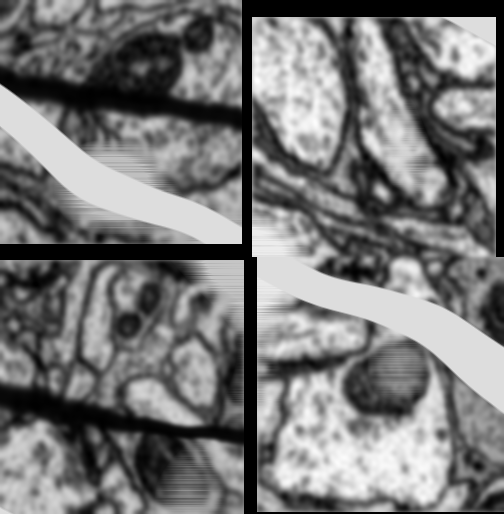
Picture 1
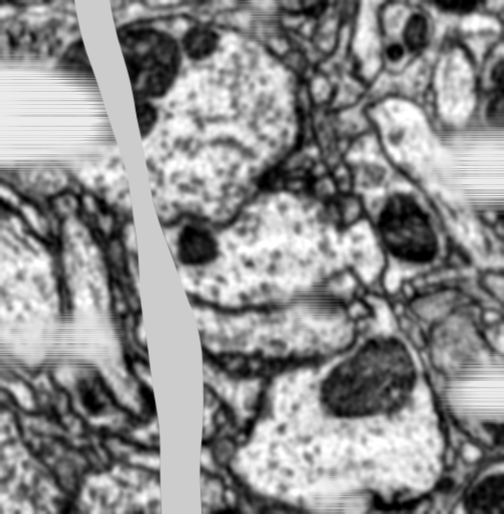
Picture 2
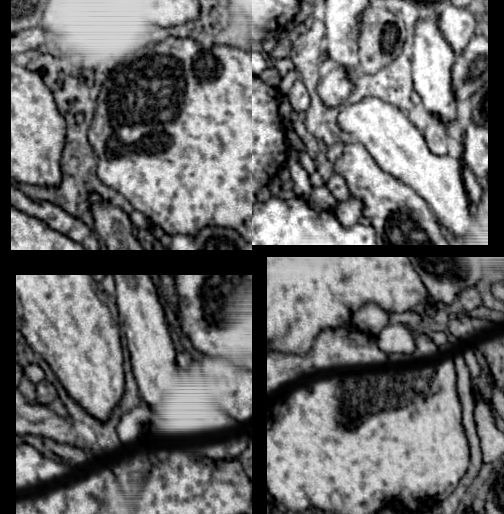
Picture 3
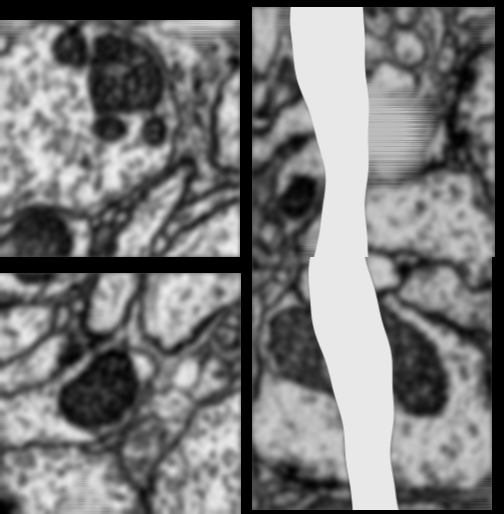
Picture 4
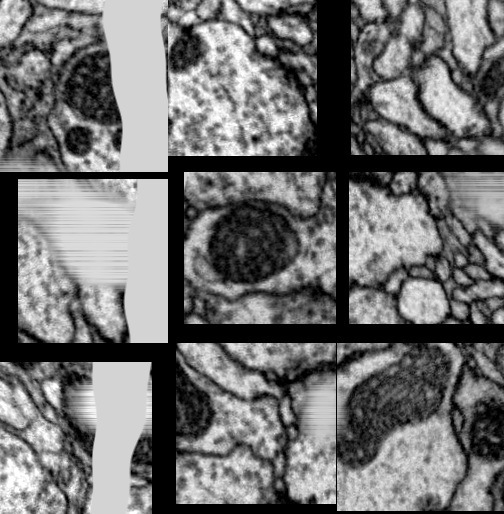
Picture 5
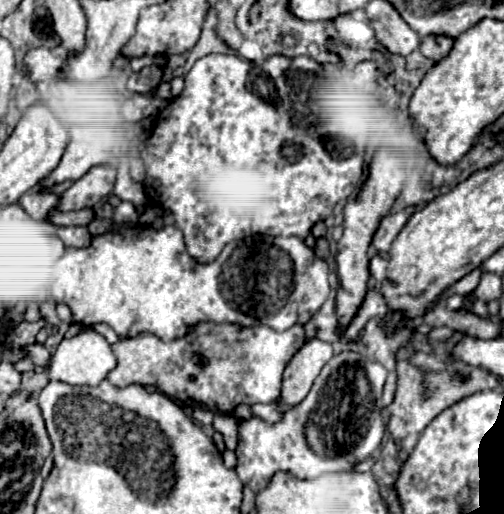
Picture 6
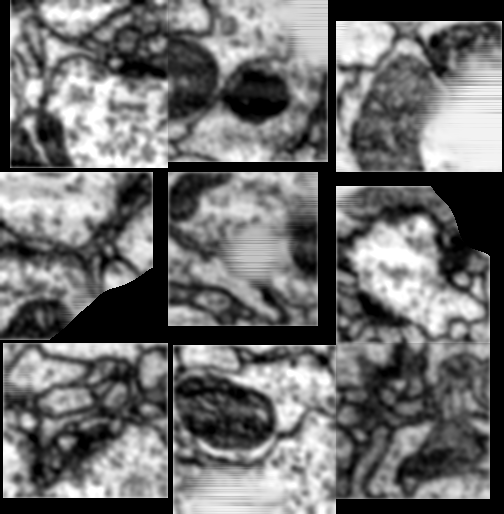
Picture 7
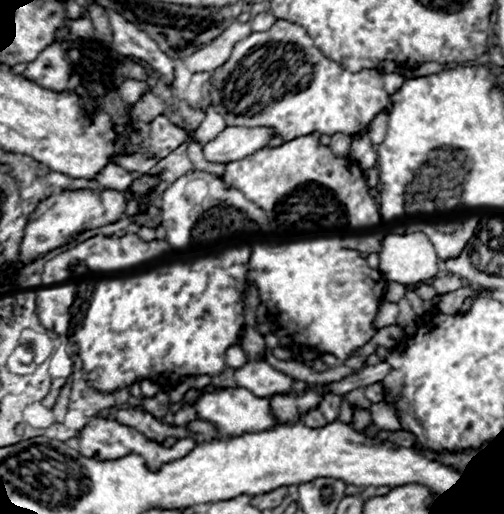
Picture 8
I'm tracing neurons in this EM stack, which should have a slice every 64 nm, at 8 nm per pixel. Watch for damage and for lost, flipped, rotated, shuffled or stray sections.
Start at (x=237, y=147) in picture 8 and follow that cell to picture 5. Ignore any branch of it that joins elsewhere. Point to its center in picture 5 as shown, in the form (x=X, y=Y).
(x=200, y=350)

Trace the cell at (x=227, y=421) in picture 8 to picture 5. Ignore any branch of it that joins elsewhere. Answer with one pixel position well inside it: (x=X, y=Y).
(x=400, y=101)

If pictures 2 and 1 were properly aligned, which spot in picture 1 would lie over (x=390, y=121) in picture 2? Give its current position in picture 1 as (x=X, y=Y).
(x=130, y=398)

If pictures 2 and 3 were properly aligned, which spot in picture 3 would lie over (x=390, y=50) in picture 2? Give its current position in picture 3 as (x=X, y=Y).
(x=365, y=55)

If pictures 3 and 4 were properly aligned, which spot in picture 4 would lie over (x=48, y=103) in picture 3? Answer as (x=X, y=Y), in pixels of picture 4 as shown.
(x=223, y=92)

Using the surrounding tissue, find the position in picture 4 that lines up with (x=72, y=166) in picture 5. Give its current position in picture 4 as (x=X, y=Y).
(x=162, y=155)

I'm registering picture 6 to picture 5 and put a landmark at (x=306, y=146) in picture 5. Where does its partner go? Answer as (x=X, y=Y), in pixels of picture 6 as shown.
(x=157, y=190)

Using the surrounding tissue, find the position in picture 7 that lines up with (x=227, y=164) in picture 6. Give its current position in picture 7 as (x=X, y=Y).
(x=133, y=152)

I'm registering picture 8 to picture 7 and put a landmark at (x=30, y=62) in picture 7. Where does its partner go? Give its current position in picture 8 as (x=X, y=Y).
(x=62, y=389)

